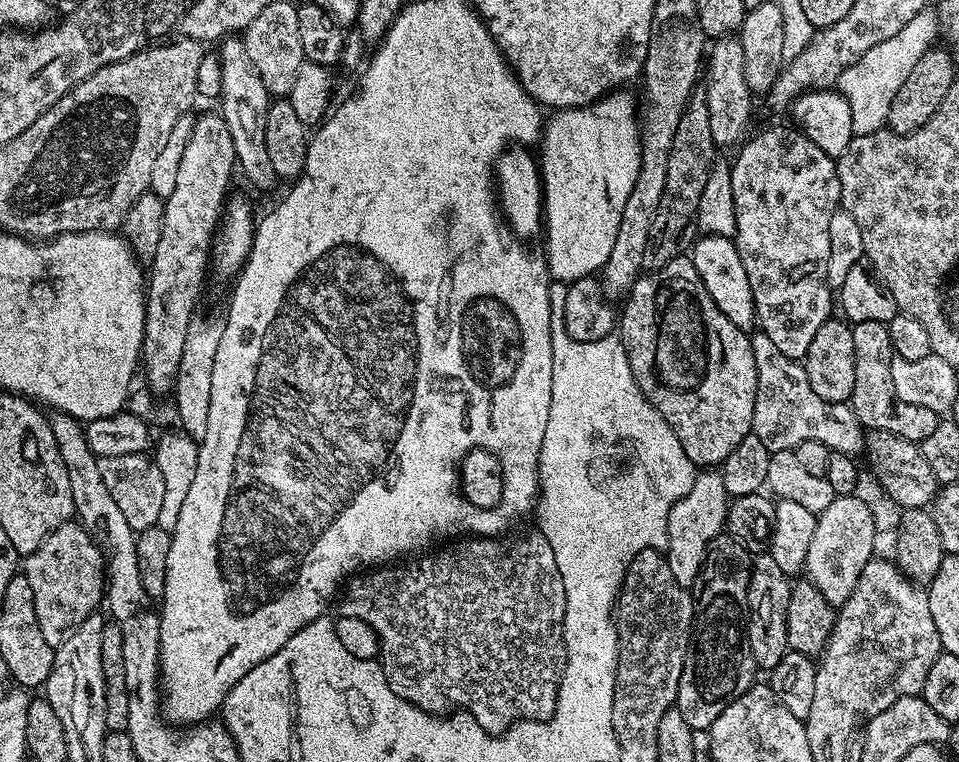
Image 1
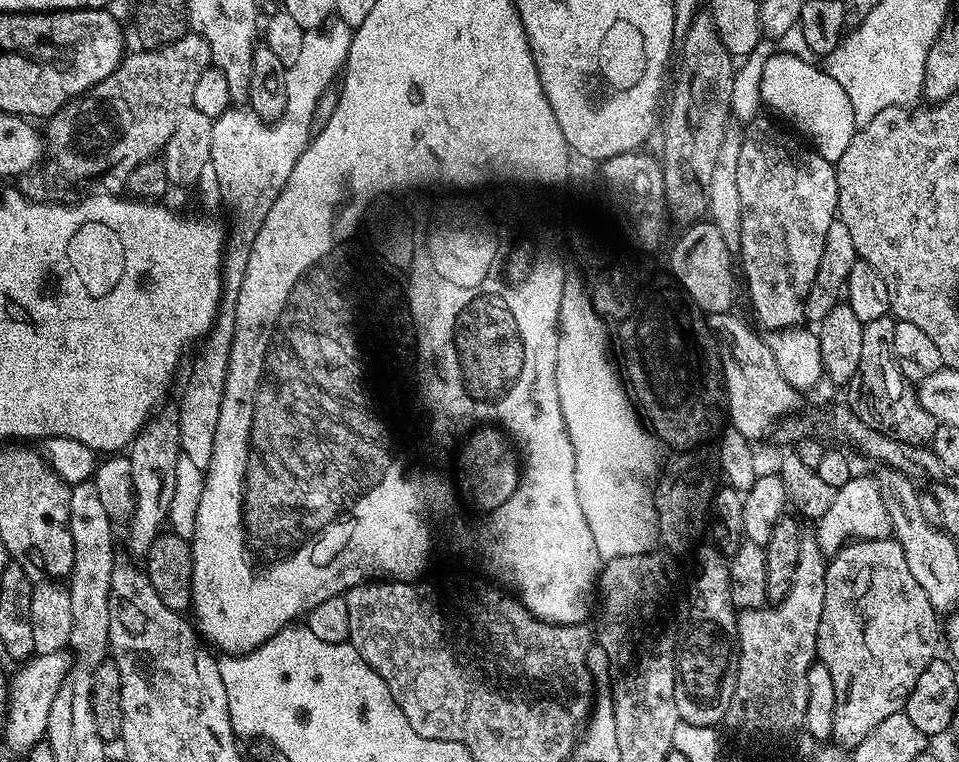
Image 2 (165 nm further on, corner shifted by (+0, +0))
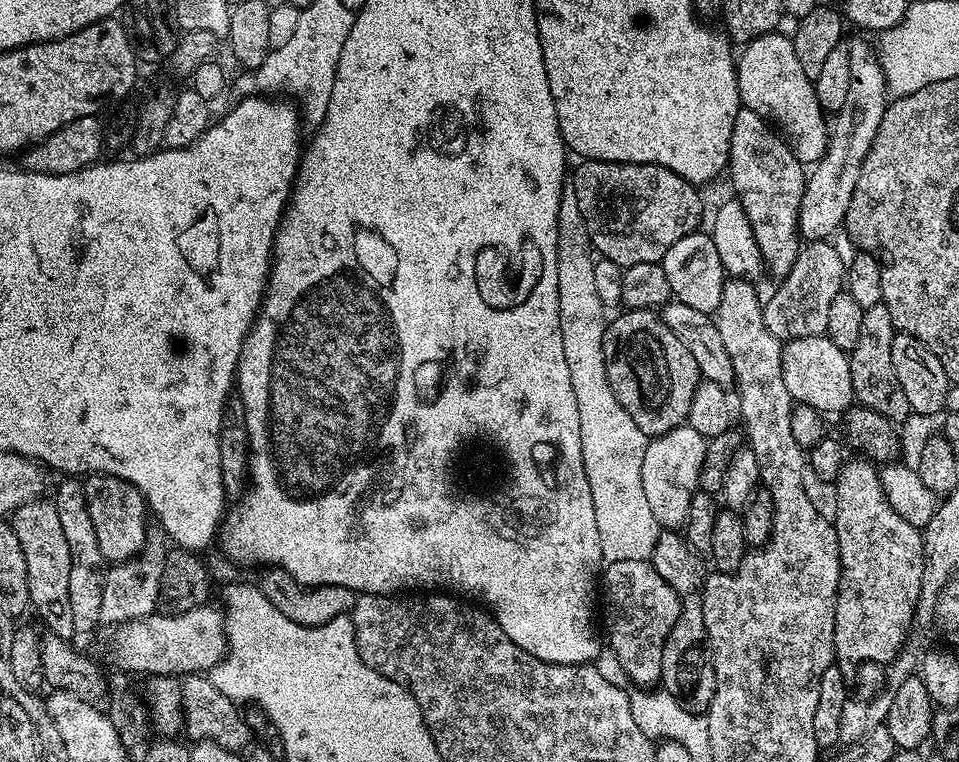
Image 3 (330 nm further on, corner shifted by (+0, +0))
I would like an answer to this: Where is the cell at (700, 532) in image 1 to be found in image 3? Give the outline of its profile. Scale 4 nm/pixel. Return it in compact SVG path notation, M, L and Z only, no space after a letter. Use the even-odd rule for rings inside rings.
M685 422L661 436L651 437L642 458L642 490L661 529L680 530L687 525L690 502L700 488L700 471L708 440Z

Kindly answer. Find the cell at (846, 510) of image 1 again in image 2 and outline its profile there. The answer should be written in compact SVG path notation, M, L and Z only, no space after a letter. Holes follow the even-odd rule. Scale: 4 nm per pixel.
M858 474L846 486L836 489L836 497L830 510L818 517L818 524L814 538L823 550L825 557L831 558L844 547L845 544L854 540L887 540L892 536L892 522L884 501L884 490L879 479L871 480L868 474Z

